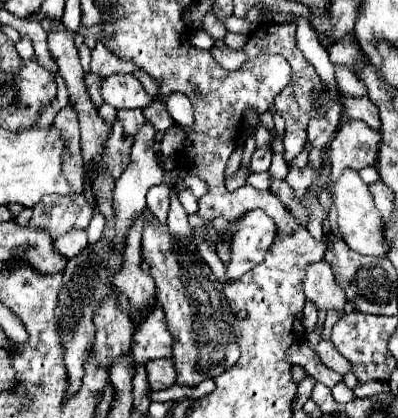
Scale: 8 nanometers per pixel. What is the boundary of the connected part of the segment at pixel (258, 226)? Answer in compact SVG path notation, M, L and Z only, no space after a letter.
M253 209L239 223L231 241L231 265L227 279L239 279L251 267L263 261L265 251L277 235L277 225L261 209Z

